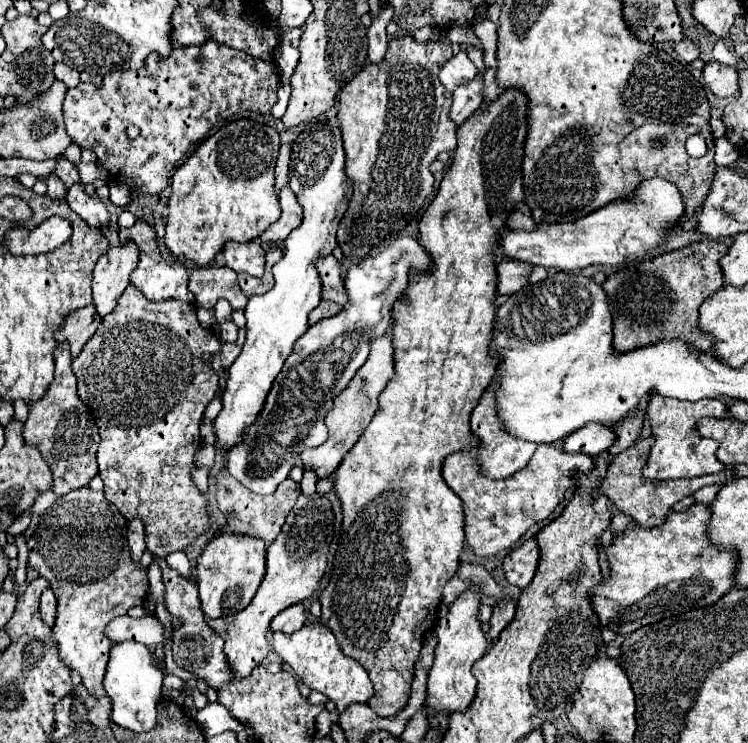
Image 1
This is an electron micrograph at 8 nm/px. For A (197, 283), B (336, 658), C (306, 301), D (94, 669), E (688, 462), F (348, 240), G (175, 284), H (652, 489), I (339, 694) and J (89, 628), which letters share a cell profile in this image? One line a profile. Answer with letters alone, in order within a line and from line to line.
A
B I
C
D J
E
F
G
H

